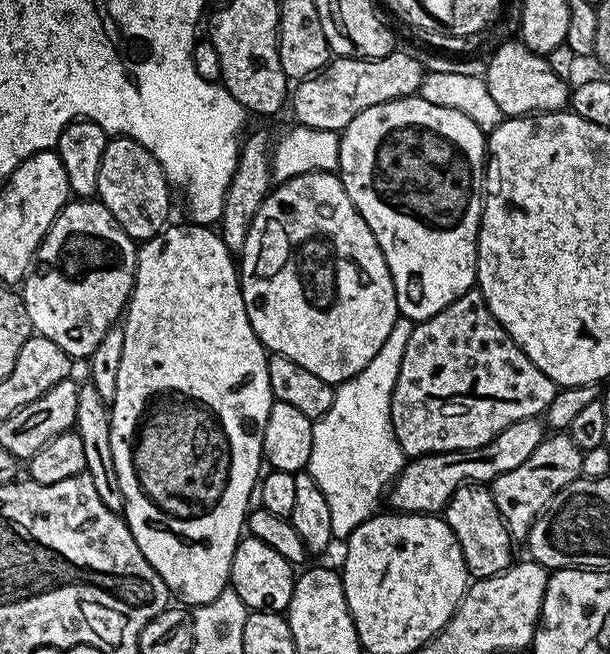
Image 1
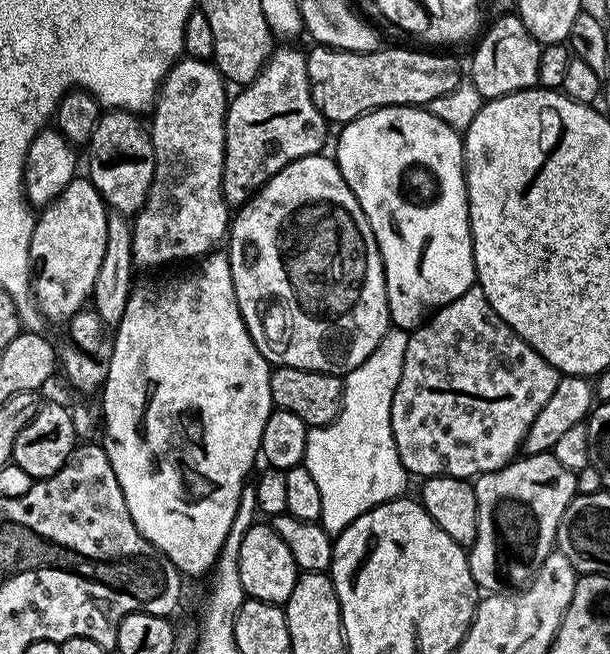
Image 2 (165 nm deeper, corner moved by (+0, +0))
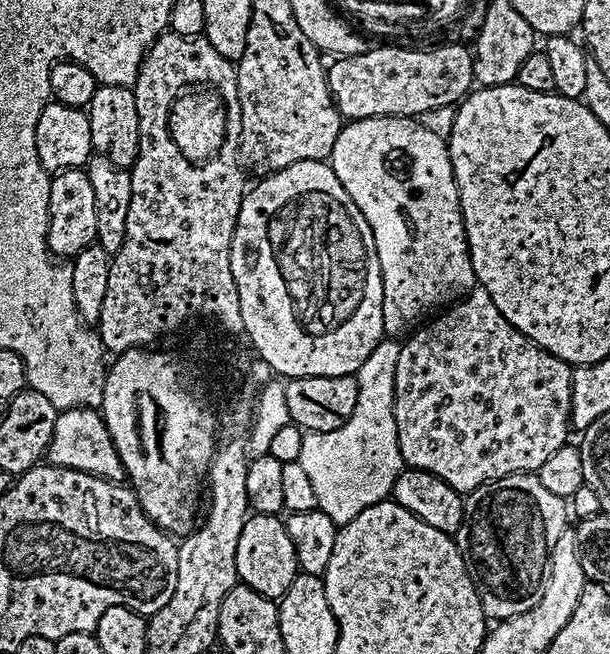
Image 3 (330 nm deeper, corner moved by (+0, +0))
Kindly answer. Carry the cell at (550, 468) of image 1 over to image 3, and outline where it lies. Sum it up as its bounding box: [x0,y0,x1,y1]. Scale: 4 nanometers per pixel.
[454,472,570,622]

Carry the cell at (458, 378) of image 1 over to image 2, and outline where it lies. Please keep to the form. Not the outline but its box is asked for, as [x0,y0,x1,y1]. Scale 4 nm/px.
[390,286,561,478]

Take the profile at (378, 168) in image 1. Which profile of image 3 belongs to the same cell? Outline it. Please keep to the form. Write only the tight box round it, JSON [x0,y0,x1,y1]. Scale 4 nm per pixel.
[330,116,477,337]

